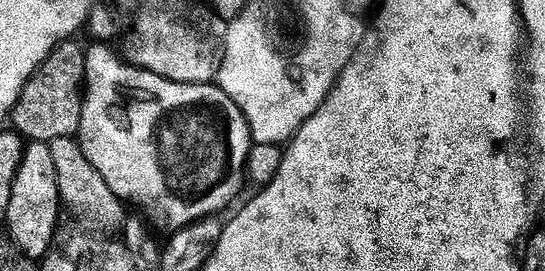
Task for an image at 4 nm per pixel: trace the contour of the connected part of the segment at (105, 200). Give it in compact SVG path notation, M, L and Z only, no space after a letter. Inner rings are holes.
M73 138L56 139L50 143L52 157L54 157L54 165L56 165L58 189L60 190L60 201L65 208L68 207L81 219L84 223L89 223L91 230L96 233L104 233L100 231L116 231L119 232L126 222L125 204L114 193L114 189L110 189L110 185L106 185L106 181L102 181L102 175L86 160L86 155L79 142Z

